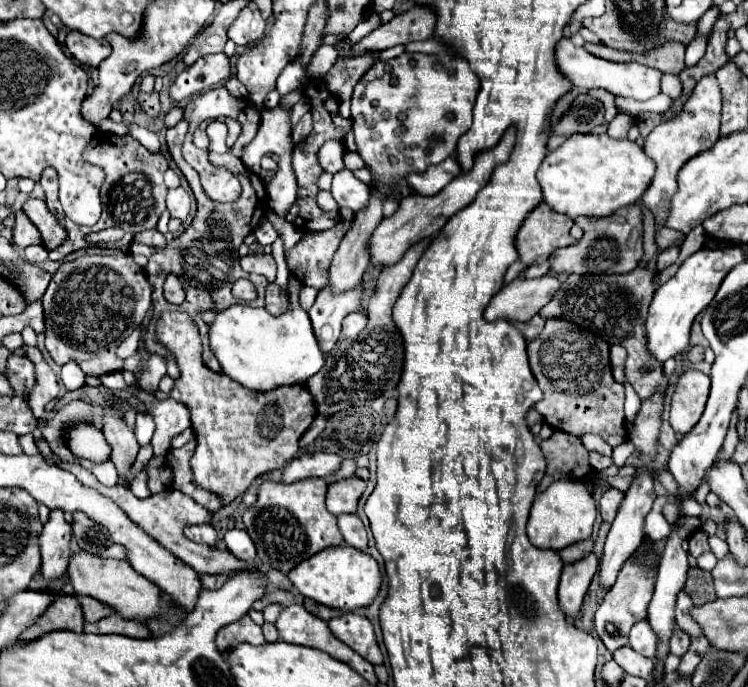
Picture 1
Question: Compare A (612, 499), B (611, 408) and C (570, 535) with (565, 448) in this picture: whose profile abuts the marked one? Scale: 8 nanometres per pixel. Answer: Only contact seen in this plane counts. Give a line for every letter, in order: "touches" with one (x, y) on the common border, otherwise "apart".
A: apart
B: touches (568, 433)
C: touches (557, 481)

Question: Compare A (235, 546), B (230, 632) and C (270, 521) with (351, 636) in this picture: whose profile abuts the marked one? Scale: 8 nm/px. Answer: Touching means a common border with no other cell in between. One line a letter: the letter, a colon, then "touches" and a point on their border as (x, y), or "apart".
A: apart
B: apart
C: apart

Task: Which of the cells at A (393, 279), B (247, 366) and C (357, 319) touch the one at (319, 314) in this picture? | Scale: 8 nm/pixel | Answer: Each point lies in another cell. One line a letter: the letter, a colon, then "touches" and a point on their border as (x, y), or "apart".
A: touches (333, 346)
B: touches (314, 335)
C: touches (344, 317)

